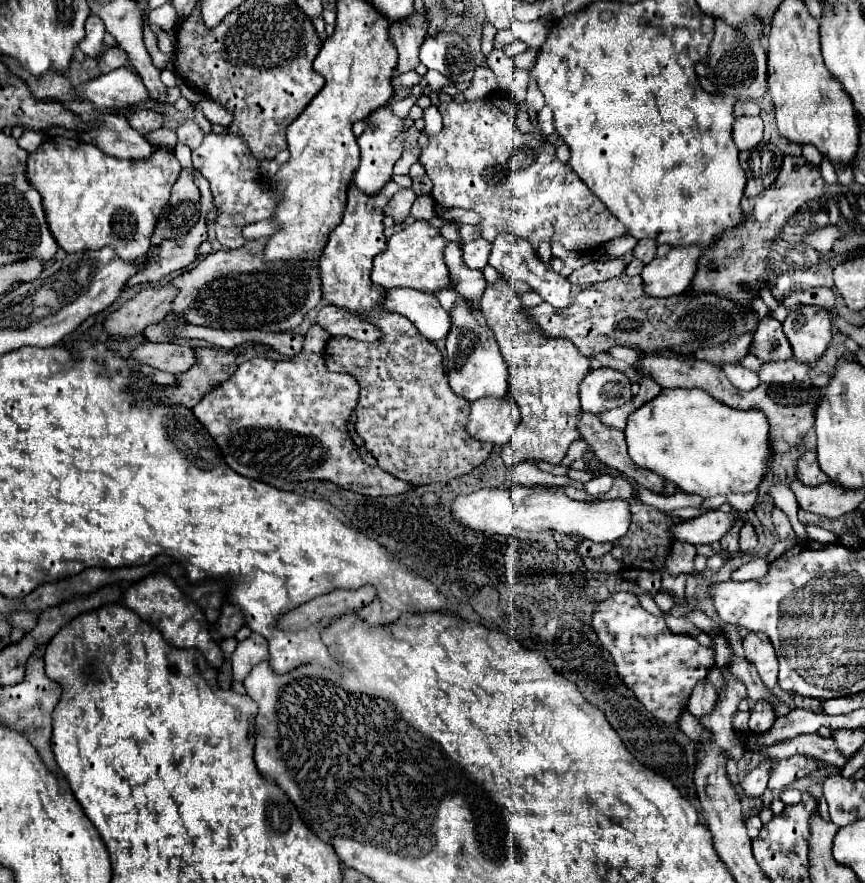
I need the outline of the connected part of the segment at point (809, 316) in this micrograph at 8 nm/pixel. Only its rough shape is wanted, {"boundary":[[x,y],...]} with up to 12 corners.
{"boundary":[[791,308],[783,332],[795,360],[813,364],[831,340],[829,312]]}

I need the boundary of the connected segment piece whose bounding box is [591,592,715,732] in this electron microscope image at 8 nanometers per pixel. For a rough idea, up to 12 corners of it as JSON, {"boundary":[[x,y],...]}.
{"boundary":[[637,596],[599,602],[591,626],[617,678],[679,732],[715,650],[673,634]]}

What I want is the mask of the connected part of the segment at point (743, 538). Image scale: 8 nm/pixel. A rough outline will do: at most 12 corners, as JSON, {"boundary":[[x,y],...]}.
{"boundary":[[747,522],[740,530],[739,547],[754,550],[758,544],[753,526]]}

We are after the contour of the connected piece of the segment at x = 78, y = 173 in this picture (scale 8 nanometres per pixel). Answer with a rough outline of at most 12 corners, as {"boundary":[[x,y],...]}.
{"boundary":[[45,140],[27,160],[59,248],[149,252],[181,166]]}

